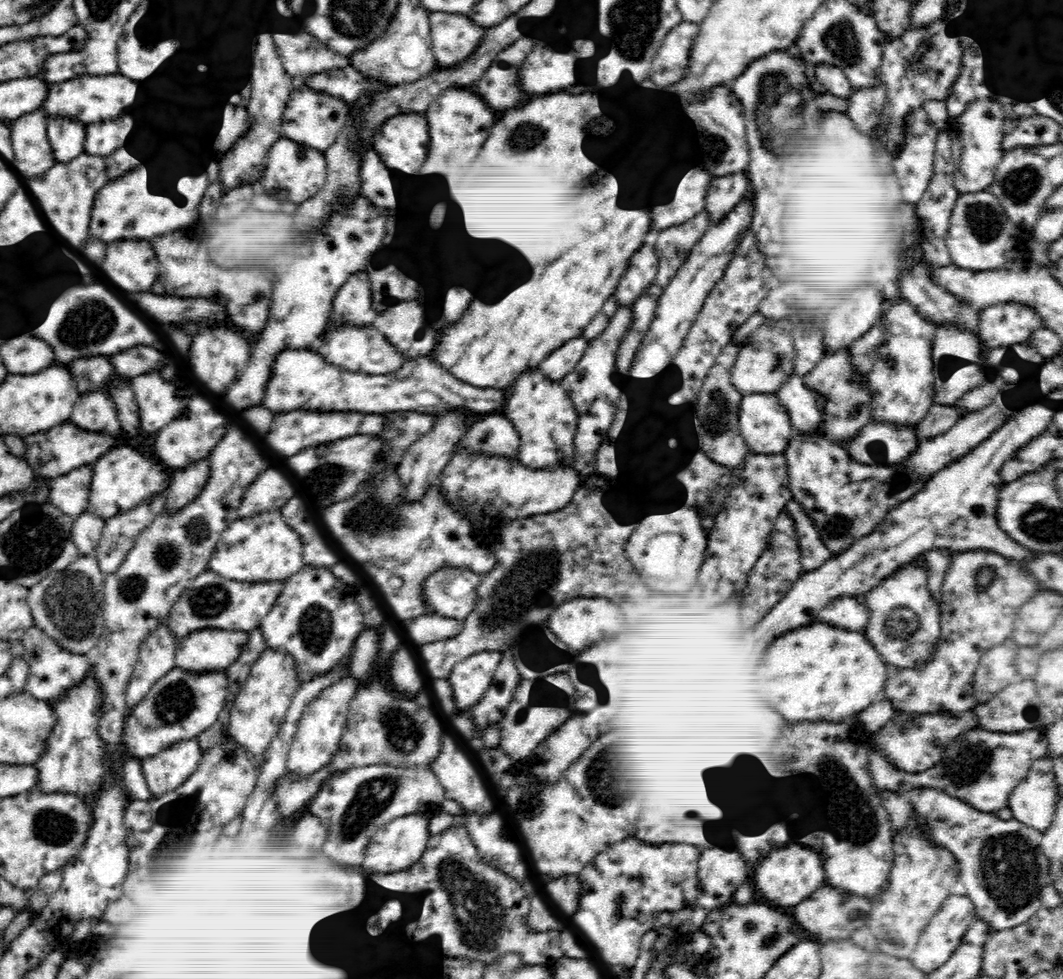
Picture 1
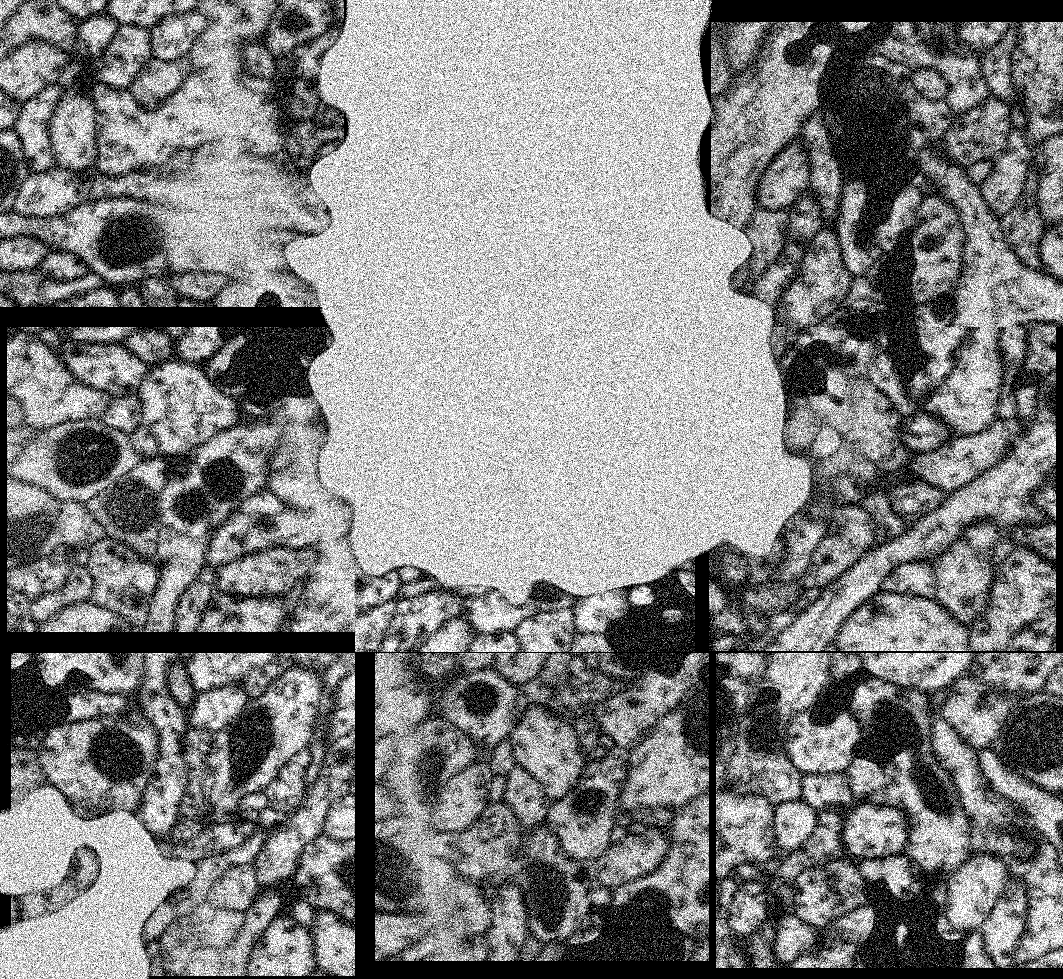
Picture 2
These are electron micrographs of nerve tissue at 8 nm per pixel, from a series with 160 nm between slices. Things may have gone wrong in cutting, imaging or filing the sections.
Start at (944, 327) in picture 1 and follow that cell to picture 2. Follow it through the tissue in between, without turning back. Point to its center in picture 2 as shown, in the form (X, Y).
(1013, 339)

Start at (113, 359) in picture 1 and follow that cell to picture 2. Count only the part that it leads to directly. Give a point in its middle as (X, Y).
(198, 286)

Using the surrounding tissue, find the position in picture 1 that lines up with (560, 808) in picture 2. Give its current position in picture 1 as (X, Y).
(500, 844)

